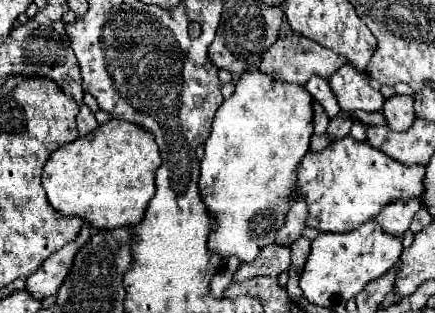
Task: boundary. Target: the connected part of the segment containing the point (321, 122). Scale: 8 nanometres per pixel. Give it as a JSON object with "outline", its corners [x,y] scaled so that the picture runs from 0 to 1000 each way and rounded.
{"outline":[[[733,326],[720,332],[720,403],[724,403],[724,428],[747,428],[756,396],[756,371],[747,364],[743,339]]]}

